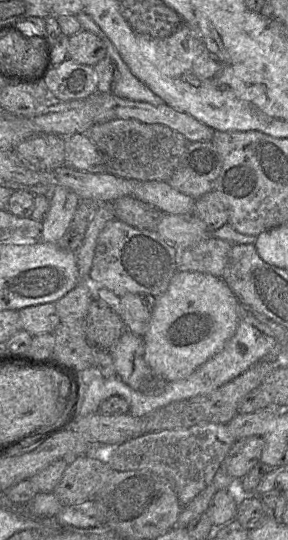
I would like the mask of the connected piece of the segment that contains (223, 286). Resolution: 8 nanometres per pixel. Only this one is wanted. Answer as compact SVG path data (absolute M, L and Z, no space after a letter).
M177 272L167 290L155 298L150 323L142 337L144 359L148 366L167 382L188 377L201 364L219 353L235 334L240 321L237 314L238 303L237 297L222 278L200 272Z

